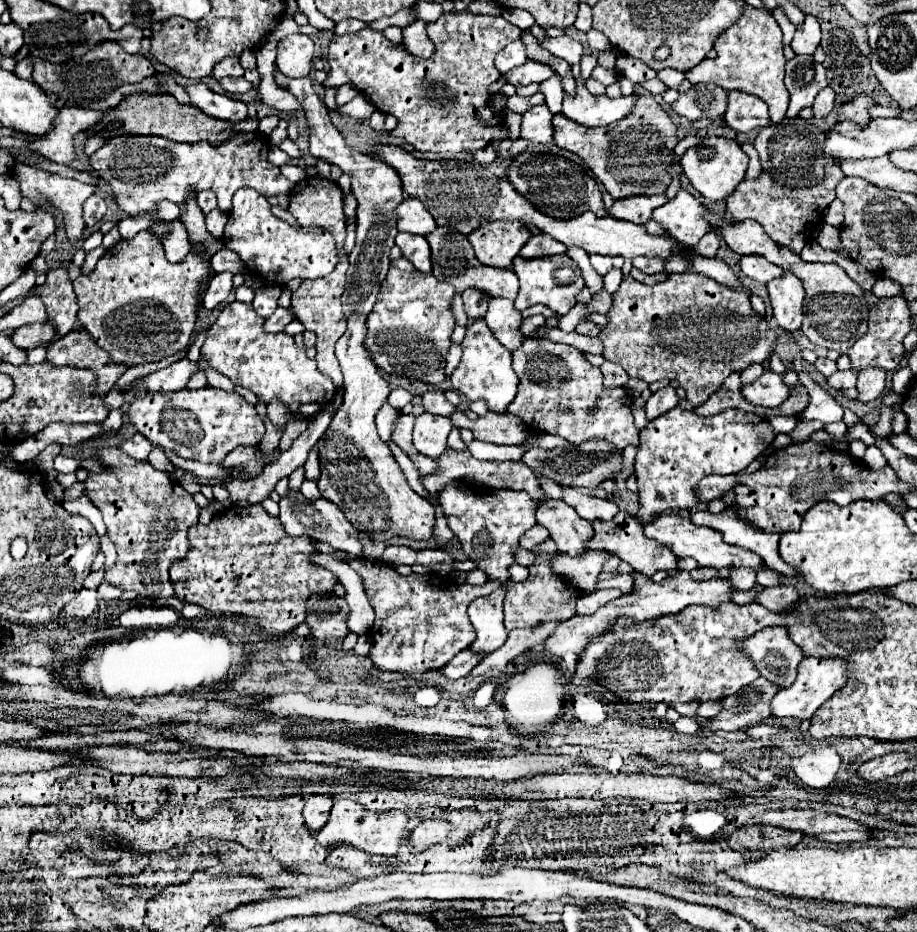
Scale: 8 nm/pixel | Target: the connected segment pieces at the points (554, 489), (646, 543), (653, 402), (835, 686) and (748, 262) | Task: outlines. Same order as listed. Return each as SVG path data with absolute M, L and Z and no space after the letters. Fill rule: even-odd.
M534 472L536 474L536 478L538 478L538 482L540 482L540 486L542 486L542 492L548 496L548 498L560 498L560 488L550 480L550 478L546 478L544 474L538 474L538 472Z
M620 510L608 522L594 520L592 528L594 528L594 536L592 536L592 542L588 542L588 546L592 550L614 552L620 560L628 562L634 570L638 570L638 572L642 572L646 576L654 576L658 570L666 570L670 576L678 572L678 568L676 568L676 556L672 554L672 550L668 546L662 546L660 542L656 542L652 538L646 538L644 532L642 532L642 524L636 522L634 514L630 514L626 510Z
M672 386L668 388L662 388L658 392L654 392L648 402L646 402L646 418L648 420L654 420L662 414L666 414L670 408L674 408L678 404L678 396L676 396L676 390Z
M804 658L798 666L798 678L790 688L780 690L774 698L772 698L772 710L774 716L794 716L794 718L812 718L812 714L834 694L838 692L848 676L846 676L848 664L842 662L842 658Z
M742 256L740 258L740 268L748 278L752 278L756 282L762 282L762 284L766 284L772 278L778 278L778 276L784 274L784 270L780 266L768 262L764 256Z

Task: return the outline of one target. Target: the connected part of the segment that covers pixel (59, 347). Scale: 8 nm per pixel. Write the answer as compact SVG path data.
M76 328L64 338L56 338L46 350L46 362L52 366L68 364L92 370L96 374L96 394L100 396L106 394L126 370L126 366L114 364L108 352L102 350L84 328Z

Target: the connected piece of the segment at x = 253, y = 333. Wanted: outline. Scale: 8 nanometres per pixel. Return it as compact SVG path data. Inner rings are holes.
M228 302L210 326L202 346L204 362L212 370L228 376L234 386L250 388L264 404L280 400L292 414L312 418L334 398L332 380L318 372L316 360L310 360L306 352L294 344L292 336L284 332L268 334L262 324L264 318L258 316L250 304Z

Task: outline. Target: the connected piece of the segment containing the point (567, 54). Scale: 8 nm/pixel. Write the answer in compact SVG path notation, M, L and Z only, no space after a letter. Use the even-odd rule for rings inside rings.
M562 36L562 38L550 38L546 42L540 42L548 52L552 52L554 56L564 58L570 66L580 64L582 58L582 44L572 40L570 36Z

